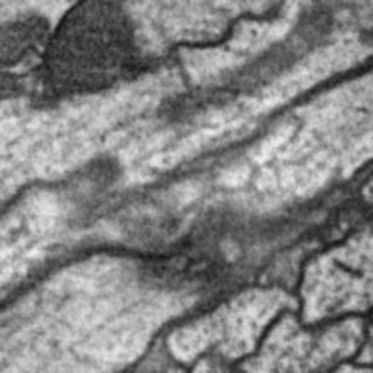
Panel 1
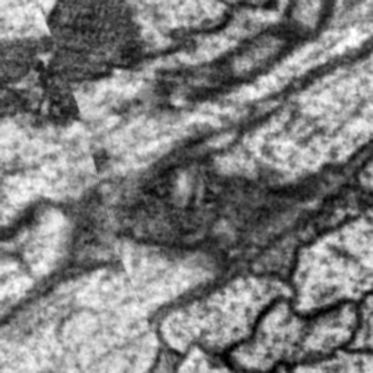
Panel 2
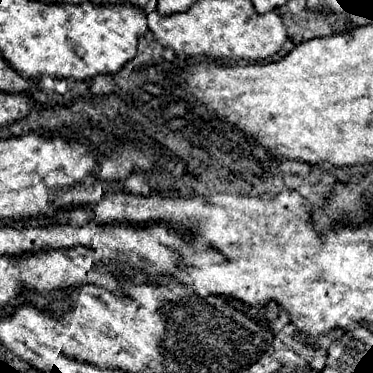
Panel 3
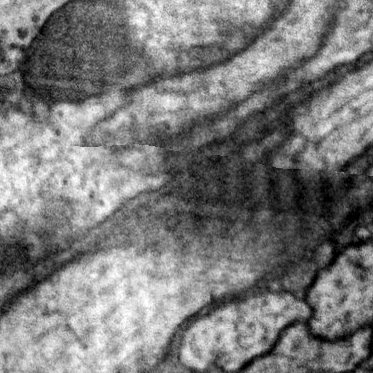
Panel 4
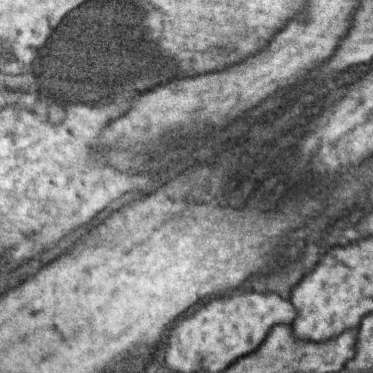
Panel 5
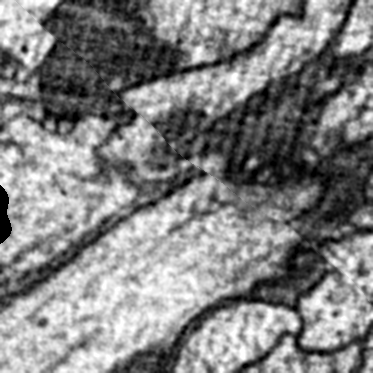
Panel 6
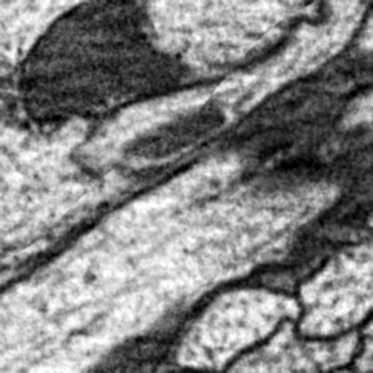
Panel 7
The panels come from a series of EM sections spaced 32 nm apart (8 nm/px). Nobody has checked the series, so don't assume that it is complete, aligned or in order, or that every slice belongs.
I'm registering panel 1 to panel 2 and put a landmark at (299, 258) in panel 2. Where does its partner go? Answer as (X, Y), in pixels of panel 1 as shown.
(304, 273)

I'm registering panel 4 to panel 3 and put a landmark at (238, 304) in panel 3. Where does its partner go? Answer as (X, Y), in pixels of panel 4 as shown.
(71, 93)

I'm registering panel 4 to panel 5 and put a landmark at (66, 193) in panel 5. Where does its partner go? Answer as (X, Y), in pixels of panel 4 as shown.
(80, 193)

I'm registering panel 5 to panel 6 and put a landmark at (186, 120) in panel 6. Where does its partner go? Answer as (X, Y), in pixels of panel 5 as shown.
(194, 128)

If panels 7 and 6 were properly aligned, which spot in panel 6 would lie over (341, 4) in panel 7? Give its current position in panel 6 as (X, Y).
(324, 2)

